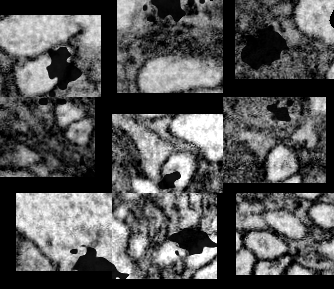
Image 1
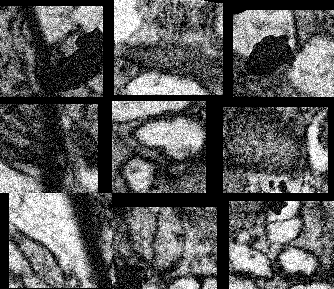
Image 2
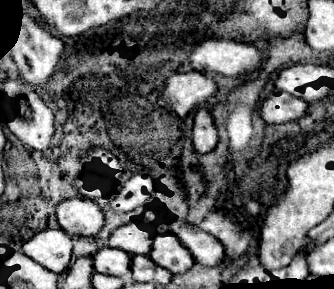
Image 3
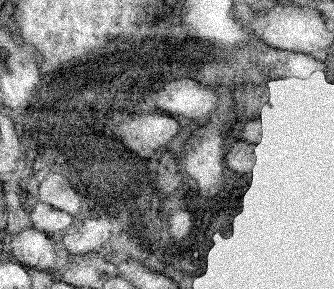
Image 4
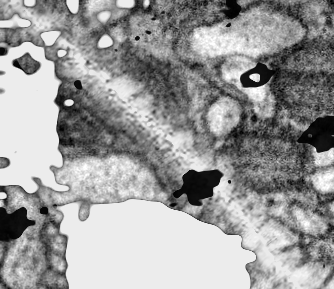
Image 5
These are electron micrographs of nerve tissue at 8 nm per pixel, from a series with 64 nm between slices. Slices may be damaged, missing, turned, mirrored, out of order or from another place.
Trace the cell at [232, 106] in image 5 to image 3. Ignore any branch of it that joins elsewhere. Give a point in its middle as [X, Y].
[204, 135]

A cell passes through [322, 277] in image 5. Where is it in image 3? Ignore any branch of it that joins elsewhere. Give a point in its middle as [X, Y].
[111, 262]

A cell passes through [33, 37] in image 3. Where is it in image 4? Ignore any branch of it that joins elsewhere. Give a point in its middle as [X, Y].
[12, 70]

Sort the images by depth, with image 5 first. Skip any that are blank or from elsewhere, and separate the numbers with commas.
5, 1, 2, 4, 3

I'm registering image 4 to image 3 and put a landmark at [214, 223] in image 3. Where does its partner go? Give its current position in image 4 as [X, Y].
[177, 270]

